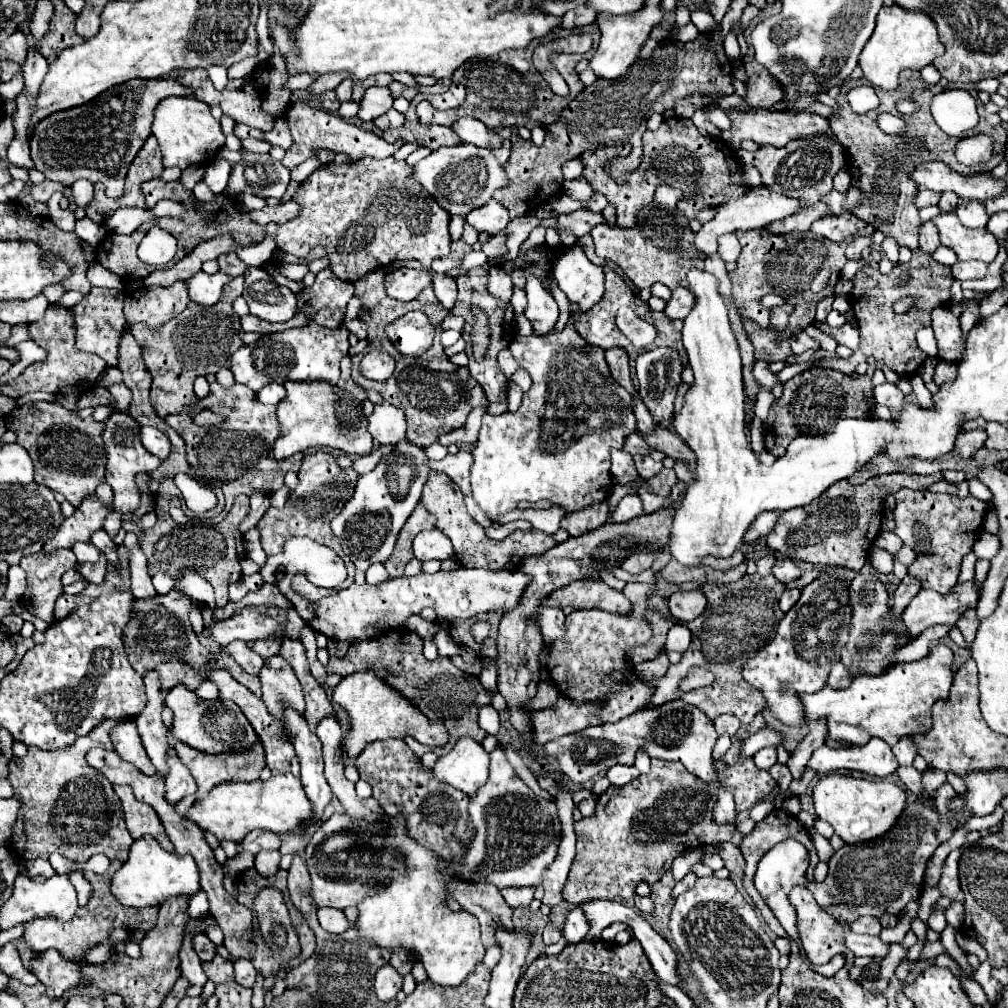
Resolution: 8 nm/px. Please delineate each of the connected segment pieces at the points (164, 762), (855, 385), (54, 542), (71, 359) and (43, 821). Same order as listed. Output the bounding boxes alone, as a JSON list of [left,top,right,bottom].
[[138,671,170,777],[764,369,872,457],[46,495,114,551],[6,305,107,399],[8,723,132,861]]

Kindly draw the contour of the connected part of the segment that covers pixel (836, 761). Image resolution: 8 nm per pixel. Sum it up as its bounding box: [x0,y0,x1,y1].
[806,739,898,777]

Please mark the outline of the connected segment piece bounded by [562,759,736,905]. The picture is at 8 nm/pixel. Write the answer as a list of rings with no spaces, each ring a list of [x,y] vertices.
[[[652,759],[652,769],[648,775],[640,775],[628,785],[610,787],[596,799],[596,813],[592,817],[582,817],[576,821],[576,859],[572,863],[566,887],[562,891],[564,901],[584,903],[592,899],[628,899],[634,897],[638,883],[656,883],[666,871],[670,871],[672,861],[692,847],[706,847],[714,841],[730,841],[736,829],[732,825],[718,825],[712,819],[712,807],[716,801],[716,783],[708,785],[692,777],[680,763],[670,763],[662,759]]]

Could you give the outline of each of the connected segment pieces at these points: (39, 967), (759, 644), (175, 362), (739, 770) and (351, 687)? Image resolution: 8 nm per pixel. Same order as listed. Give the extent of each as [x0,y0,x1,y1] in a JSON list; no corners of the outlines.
[[30,949,82,999],[647,555,786,723],[130,275,244,417],[716,745,776,813],[332,671,448,757]]

